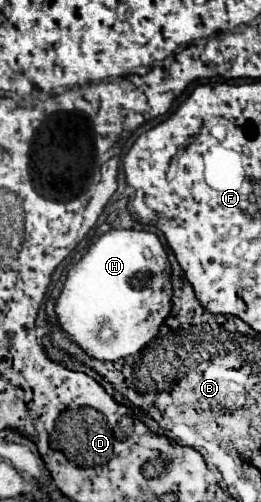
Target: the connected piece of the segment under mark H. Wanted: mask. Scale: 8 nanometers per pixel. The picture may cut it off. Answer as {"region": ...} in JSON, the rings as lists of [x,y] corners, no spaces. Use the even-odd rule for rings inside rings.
{"region":[[[110,229],[72,267],[56,303],[60,325],[100,361],[118,361],[138,353],[160,329],[172,309],[170,261],[152,231]]]}

